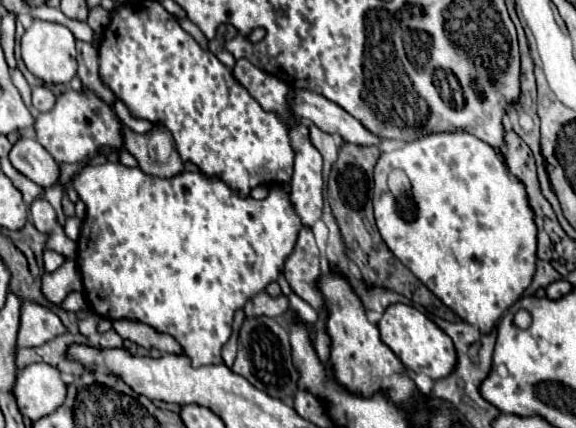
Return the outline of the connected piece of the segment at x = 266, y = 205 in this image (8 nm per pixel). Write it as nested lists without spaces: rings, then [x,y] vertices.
[[[103,163],[103,165],[89,165],[83,167],[81,171],[77,171],[71,177],[71,185],[73,189],[77,189],[79,197],[85,201],[87,213],[81,225],[81,235],[77,239],[77,265],[81,271],[81,279],[83,279],[83,289],[85,289],[85,299],[89,301],[87,305],[91,307],[93,313],[97,313],[99,317],[105,319],[131,319],[131,321],[141,321],[149,327],[153,327],[159,333],[171,335],[183,349],[185,355],[191,359],[193,367],[203,367],[203,365],[221,365],[221,349],[223,345],[229,341],[231,337],[231,325],[233,325],[233,315],[235,309],[241,309],[249,299],[253,299],[257,293],[267,291],[269,283],[275,283],[279,279],[279,275],[285,269],[285,261],[287,257],[293,253],[295,243],[297,243],[297,235],[301,229],[301,221],[295,213],[295,207],[291,205],[289,193],[283,187],[277,189],[269,189],[267,197],[257,201],[253,197],[241,197],[239,191],[231,189],[225,181],[221,181],[217,175],[205,175],[201,171],[183,171],[175,177],[169,179],[161,179],[161,177],[151,177],[147,173],[143,173],[139,167],[125,167],[121,163]]]

